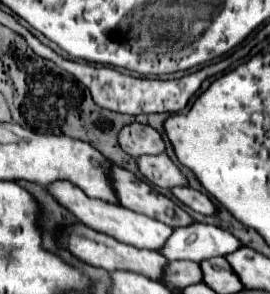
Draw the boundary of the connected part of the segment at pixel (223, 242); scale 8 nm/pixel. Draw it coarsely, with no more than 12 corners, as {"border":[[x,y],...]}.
{"border":[[214,225],[174,229],[170,259],[226,257],[242,243]]}

